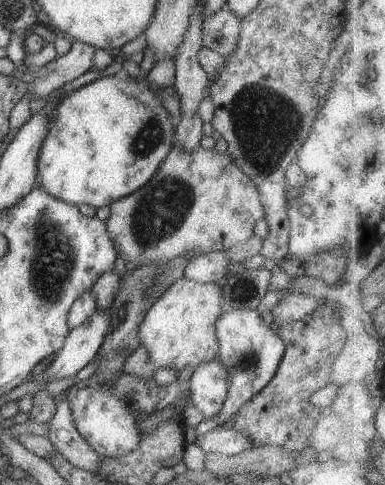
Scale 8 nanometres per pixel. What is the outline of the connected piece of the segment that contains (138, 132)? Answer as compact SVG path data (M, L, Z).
M116 74L109 77L97 79L95 82L84 85L78 90L72 92L69 96L63 98L49 114L47 122L47 133L42 141L42 146L37 158L37 175L39 176L40 187L44 189L50 196L58 200L79 206L81 204L90 204L94 208L109 207L115 200L121 199L131 192L142 188L147 180L158 170L166 155L170 152L175 138L176 121L172 119L166 108L161 104L158 96L146 86L145 82L136 81L135 78L130 78L127 74Z

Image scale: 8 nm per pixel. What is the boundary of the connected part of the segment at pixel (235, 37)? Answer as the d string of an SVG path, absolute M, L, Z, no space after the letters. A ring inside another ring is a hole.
M224 7L203 20L203 44L229 57L239 45L241 19Z

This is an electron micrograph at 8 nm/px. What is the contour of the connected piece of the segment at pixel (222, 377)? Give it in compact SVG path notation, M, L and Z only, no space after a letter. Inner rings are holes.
M219 358L194 368L189 375L191 402L204 418L217 415L228 398L230 381L227 368Z

